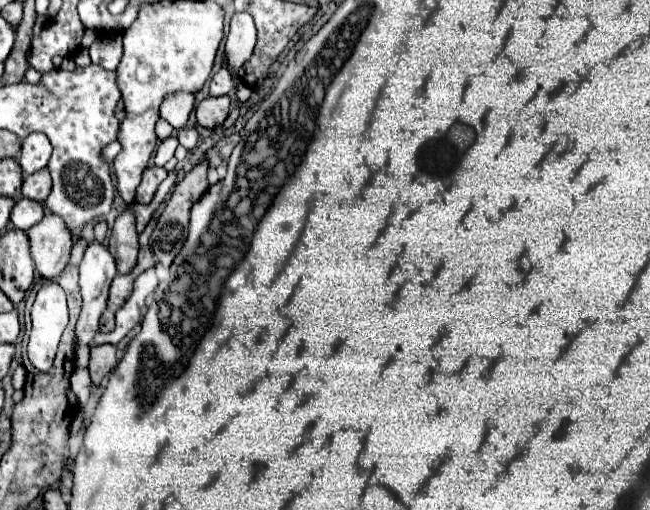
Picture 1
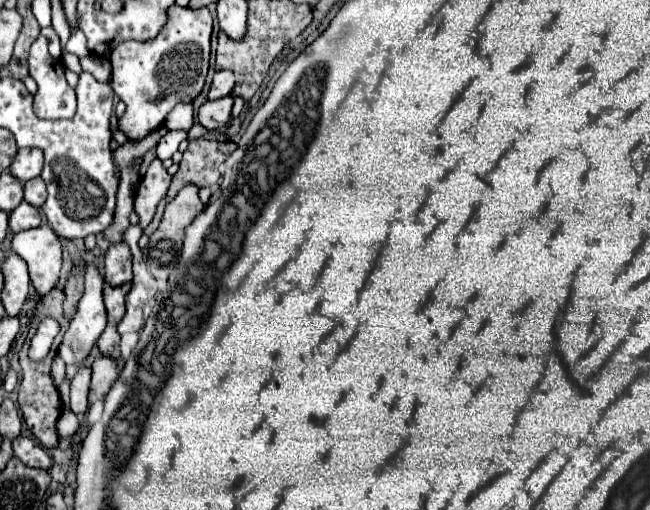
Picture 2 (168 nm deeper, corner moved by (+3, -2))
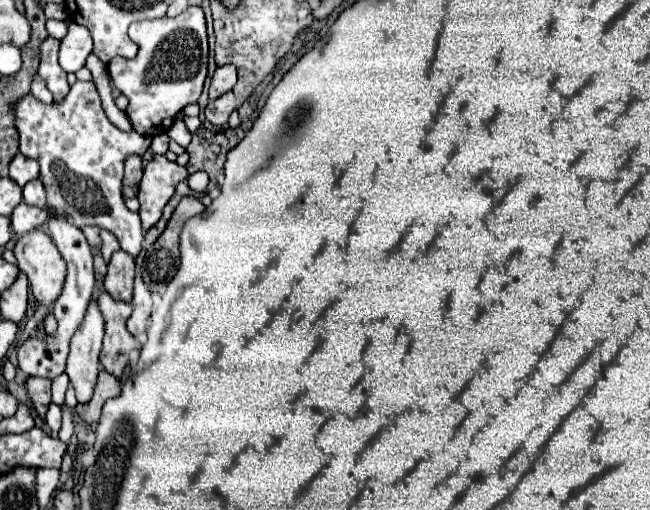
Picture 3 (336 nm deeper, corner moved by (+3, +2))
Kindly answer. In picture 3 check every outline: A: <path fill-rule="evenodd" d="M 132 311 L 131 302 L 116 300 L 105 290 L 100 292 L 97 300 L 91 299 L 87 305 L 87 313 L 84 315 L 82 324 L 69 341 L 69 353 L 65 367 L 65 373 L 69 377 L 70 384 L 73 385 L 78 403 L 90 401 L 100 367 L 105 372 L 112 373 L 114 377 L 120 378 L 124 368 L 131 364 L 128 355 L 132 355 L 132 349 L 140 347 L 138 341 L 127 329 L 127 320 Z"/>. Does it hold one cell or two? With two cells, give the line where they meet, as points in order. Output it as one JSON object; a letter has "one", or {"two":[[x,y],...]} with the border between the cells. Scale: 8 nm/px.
{"A":{"two":[[97,300],[97,305],[104,319],[104,333],[98,356],[100,366]]}}

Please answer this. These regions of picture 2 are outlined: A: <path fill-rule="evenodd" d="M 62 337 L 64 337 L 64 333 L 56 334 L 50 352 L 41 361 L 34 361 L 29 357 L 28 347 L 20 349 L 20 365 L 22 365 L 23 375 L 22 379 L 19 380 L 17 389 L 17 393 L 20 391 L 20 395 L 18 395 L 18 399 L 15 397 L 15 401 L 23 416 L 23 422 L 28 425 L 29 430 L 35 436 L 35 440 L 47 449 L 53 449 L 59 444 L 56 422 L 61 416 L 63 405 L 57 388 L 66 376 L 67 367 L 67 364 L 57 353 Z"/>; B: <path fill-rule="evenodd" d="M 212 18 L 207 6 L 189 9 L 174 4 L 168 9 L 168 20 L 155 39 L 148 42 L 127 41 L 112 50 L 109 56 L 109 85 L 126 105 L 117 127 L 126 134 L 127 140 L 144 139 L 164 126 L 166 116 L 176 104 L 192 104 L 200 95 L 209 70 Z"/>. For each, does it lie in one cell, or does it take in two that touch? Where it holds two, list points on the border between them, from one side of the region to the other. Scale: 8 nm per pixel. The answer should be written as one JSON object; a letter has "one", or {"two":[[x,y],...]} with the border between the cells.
{"A":{"two":[[57,354],[51,360],[49,367],[49,375],[57,387]]},"B":"one"}

